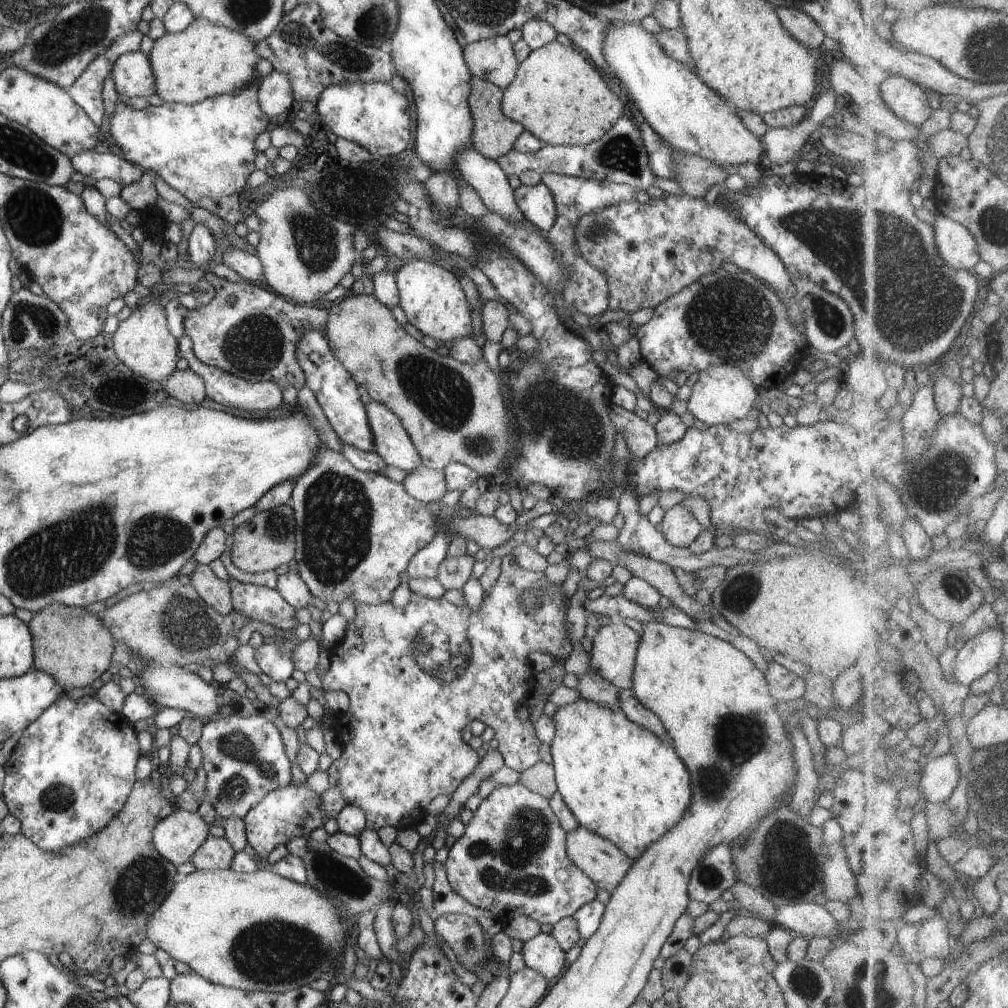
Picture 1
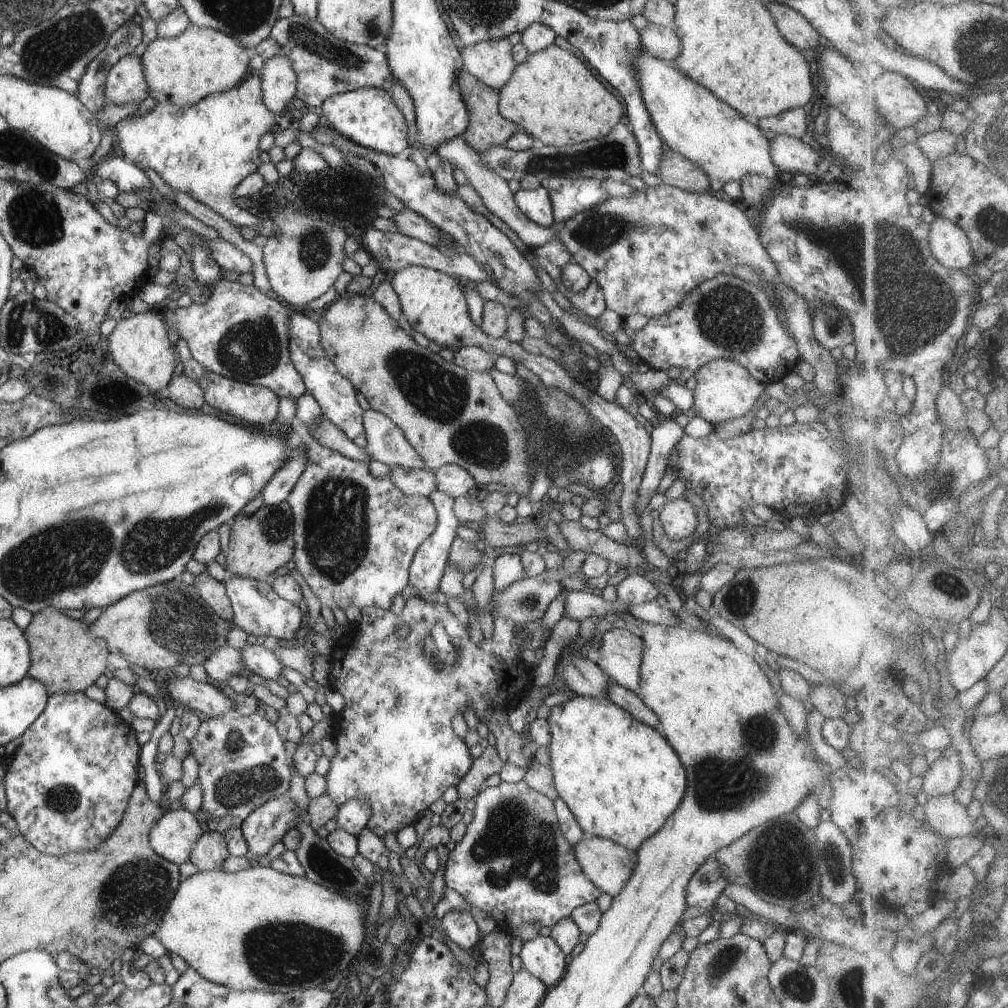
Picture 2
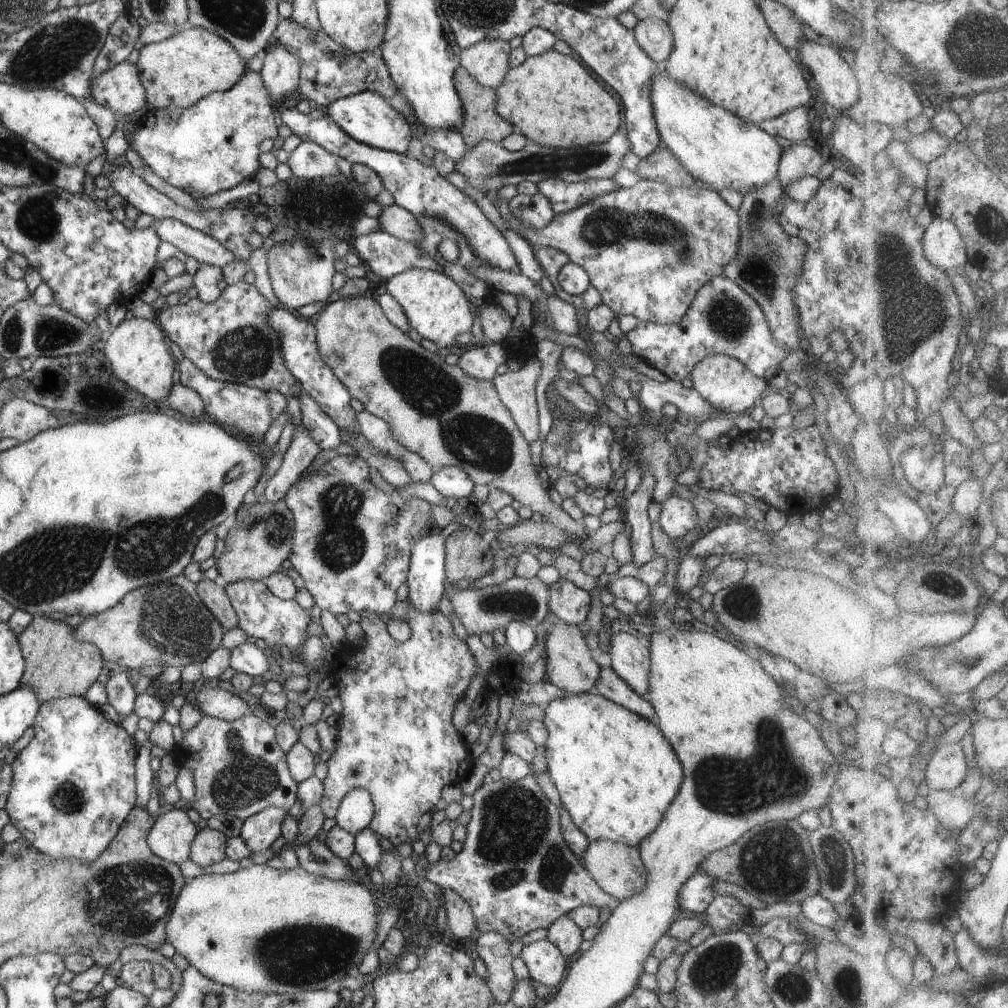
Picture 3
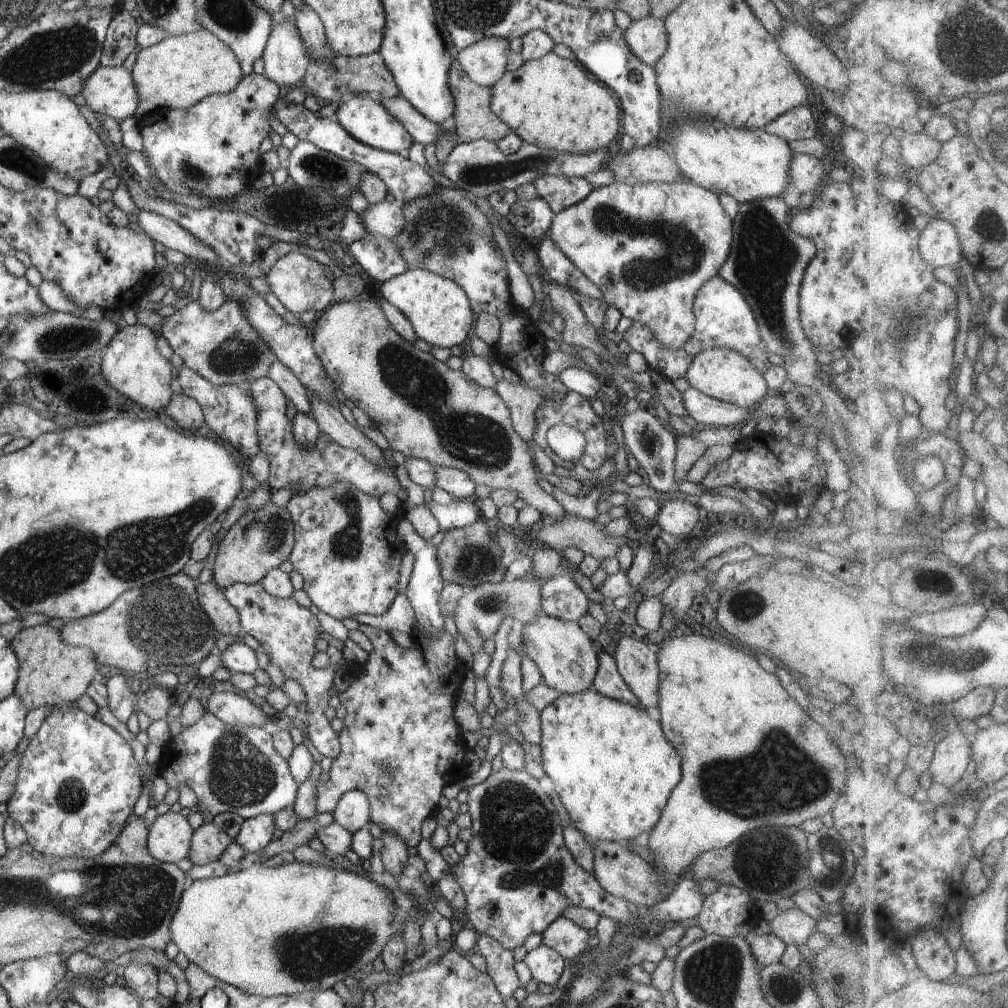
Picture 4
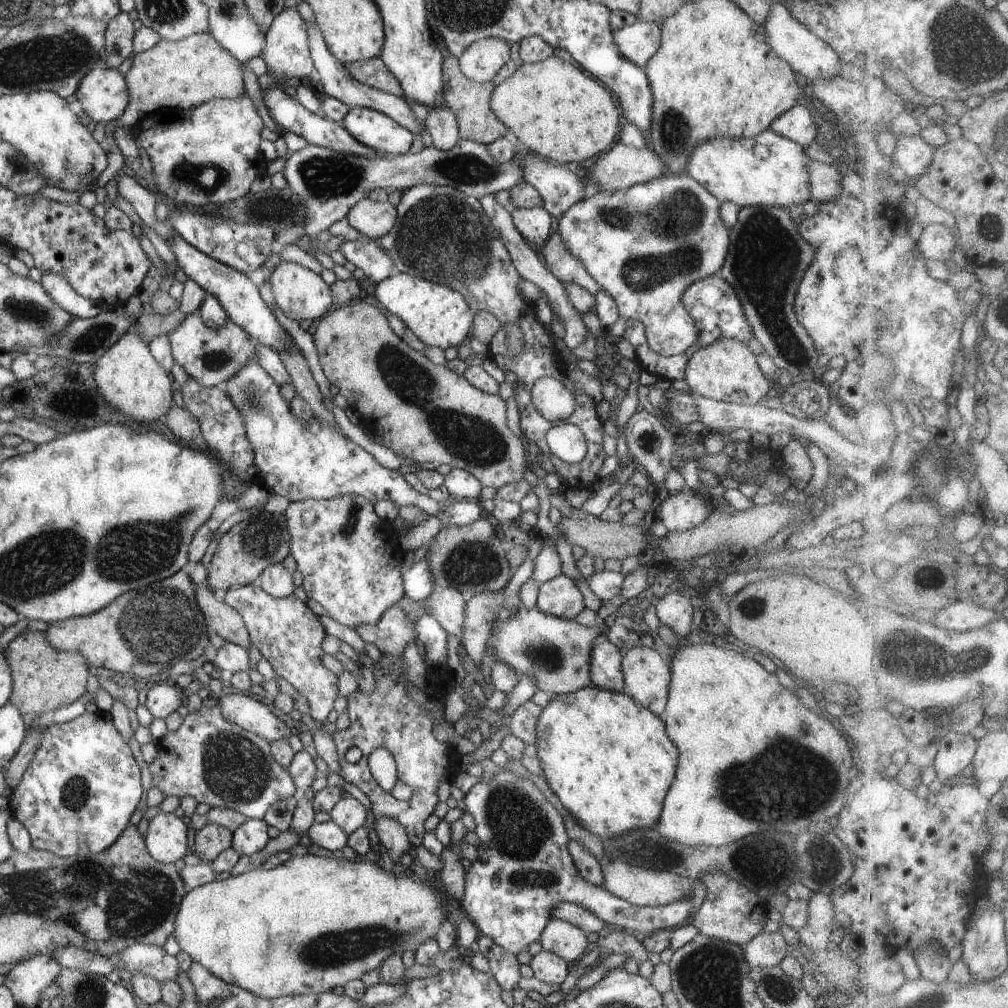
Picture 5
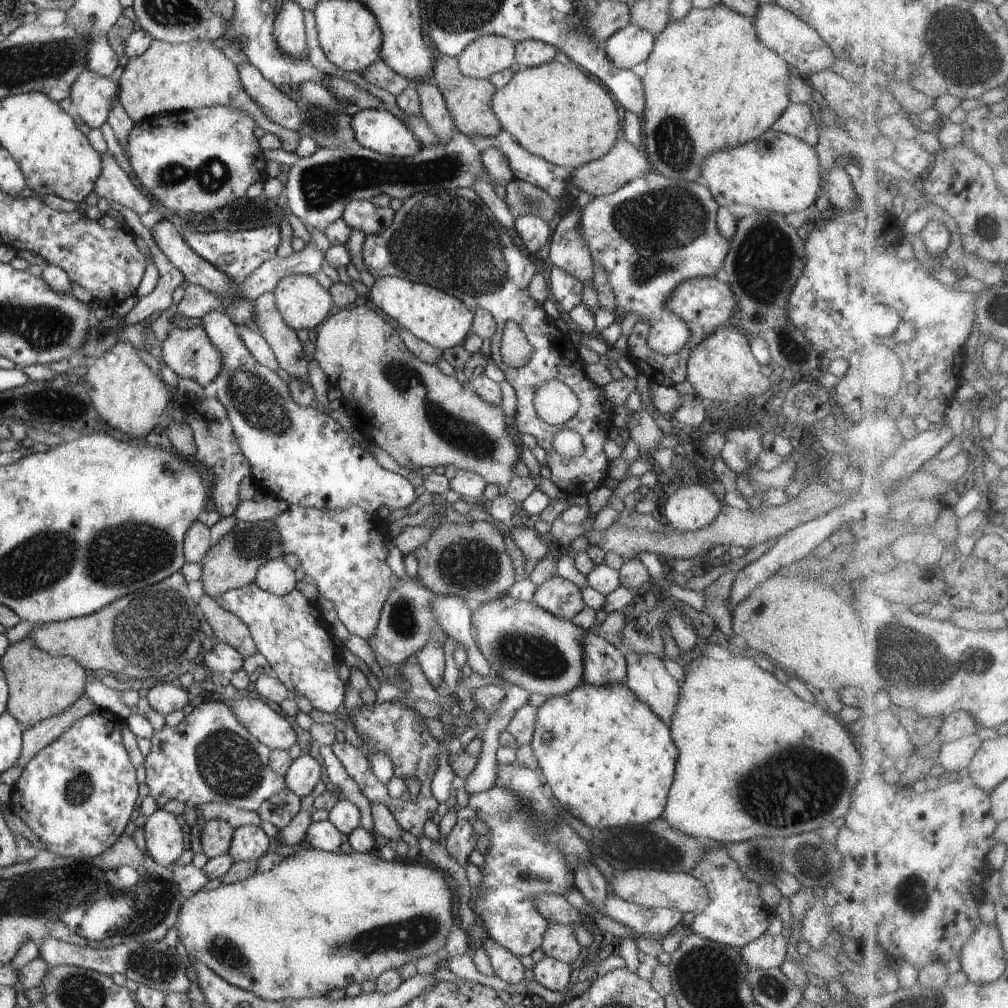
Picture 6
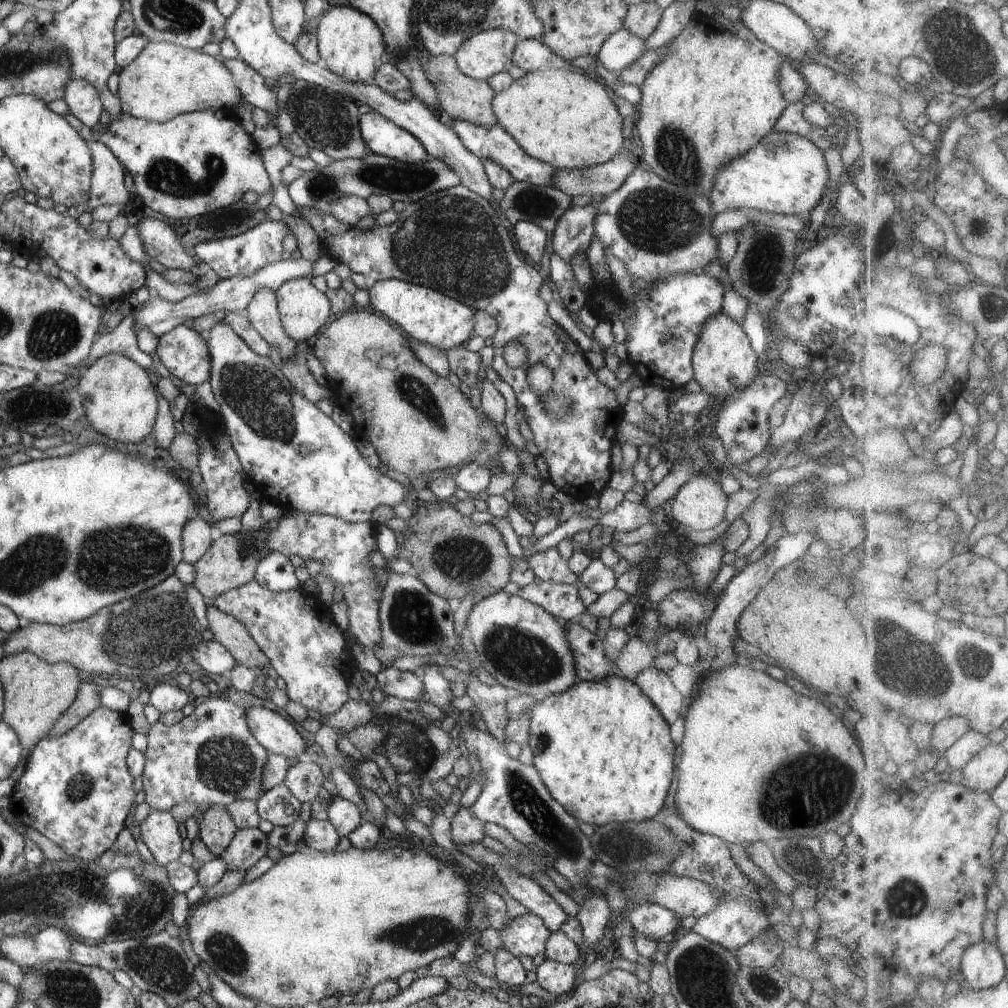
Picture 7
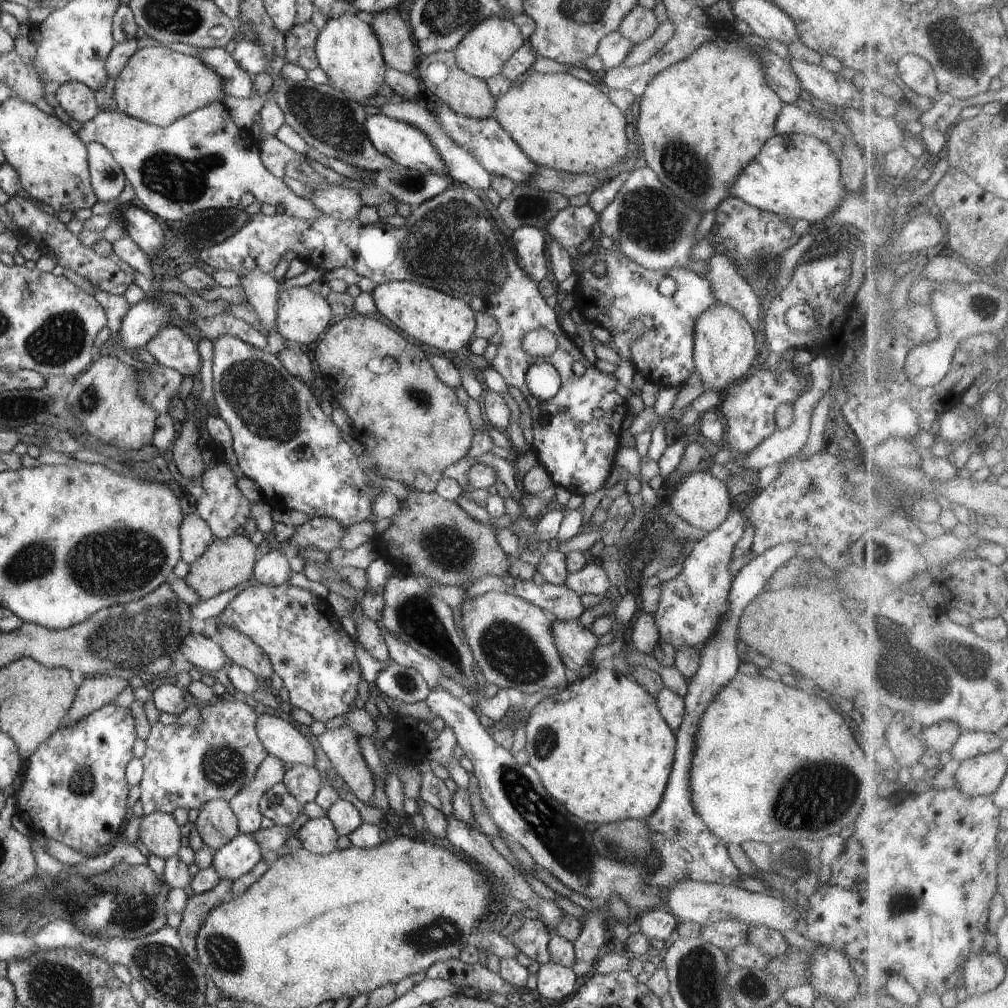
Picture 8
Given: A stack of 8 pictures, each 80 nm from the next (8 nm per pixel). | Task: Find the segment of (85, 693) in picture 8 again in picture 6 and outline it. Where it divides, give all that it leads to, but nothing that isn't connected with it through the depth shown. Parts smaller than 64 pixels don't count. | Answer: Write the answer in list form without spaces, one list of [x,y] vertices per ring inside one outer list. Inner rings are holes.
[[[82,695],[64,712],[42,721],[28,730],[24,730],[24,748],[21,750],[18,765],[23,767],[46,745],[52,744],[61,734],[64,734],[64,731],[67,731],[78,719],[99,708],[90,697]]]

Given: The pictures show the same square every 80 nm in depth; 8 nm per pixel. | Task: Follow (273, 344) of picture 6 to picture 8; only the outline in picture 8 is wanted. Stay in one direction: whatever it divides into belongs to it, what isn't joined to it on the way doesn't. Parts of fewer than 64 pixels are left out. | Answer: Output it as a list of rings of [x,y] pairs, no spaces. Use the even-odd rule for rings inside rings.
[[[250,269],[239,274],[240,286],[248,296],[249,303],[256,310],[260,321],[269,330],[275,327],[279,282],[269,273]]]

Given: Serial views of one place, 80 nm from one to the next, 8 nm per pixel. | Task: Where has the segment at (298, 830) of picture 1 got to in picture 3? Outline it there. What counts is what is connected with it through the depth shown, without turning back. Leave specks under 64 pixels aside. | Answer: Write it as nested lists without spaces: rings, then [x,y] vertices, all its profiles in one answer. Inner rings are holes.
[[[270,806],[243,821],[240,838],[251,853],[258,854],[271,848],[282,834],[282,824],[289,812],[280,806]]]

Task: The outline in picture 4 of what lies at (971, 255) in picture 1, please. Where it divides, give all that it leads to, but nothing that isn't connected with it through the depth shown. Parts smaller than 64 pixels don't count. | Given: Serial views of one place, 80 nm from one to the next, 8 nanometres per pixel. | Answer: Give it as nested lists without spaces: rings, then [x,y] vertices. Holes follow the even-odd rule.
[[[936,218],[922,231],[921,252],[934,267],[948,267],[966,257],[958,228],[948,220]]]

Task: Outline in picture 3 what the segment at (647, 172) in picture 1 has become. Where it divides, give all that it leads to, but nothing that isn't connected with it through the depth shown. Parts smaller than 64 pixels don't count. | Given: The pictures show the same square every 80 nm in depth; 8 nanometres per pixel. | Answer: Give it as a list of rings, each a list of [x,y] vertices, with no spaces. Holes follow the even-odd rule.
[[[622,130],[602,144],[574,146],[568,149],[554,149],[530,143],[526,144],[522,150],[508,152],[499,143],[484,140],[476,144],[474,148],[468,147],[468,152],[464,152],[464,160],[455,162],[454,172],[462,174],[470,186],[487,195],[490,191],[494,192],[510,184],[518,187],[518,184],[523,181],[538,185],[548,178],[557,178],[568,183],[590,179],[610,179],[618,170],[624,168],[623,157],[629,150],[632,151],[631,146],[628,136]]]

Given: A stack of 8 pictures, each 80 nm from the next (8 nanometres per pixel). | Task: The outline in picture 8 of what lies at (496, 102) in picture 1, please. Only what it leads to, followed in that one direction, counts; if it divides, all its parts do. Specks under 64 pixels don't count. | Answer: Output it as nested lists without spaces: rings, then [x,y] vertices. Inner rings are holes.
[[[438,51],[428,56],[420,55],[415,72],[416,77],[422,82],[426,97],[446,103],[452,110],[467,117],[485,119],[496,114],[495,98],[492,93],[490,93],[486,81],[478,77],[470,76],[467,72],[464,72],[457,65],[453,51]],[[436,64],[446,64],[446,68],[448,68],[444,80],[439,84],[436,84]]]

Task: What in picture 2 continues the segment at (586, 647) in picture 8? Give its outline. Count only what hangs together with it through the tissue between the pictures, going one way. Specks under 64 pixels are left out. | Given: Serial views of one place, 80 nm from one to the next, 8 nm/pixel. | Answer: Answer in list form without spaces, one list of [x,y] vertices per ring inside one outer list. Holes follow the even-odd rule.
[[[610,680],[609,687],[607,688],[607,697],[616,706],[630,713],[637,721],[643,722],[655,729],[659,725],[659,718],[656,716],[656,713],[644,704],[644,701],[637,693],[619,685],[616,681]]]

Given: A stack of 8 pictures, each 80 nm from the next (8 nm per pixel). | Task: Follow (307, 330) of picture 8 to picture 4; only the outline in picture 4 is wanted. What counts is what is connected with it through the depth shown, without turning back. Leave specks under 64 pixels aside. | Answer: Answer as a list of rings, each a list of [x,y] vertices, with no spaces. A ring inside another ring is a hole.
[[[288,252],[271,266],[266,276],[269,291],[280,300],[286,310],[296,317],[307,310],[315,310],[317,314],[320,314],[331,306],[332,300],[334,300],[332,282],[326,278],[324,267],[321,265],[324,264],[309,258],[302,252]]]

